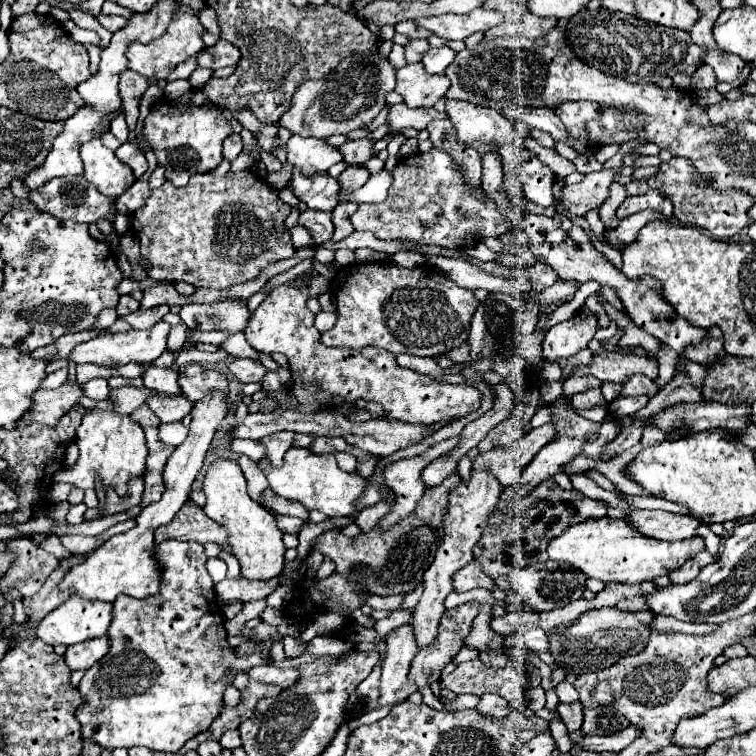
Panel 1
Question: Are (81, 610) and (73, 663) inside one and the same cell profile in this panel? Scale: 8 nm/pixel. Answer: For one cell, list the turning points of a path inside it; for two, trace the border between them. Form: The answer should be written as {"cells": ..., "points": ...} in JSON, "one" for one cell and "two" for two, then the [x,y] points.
{"cells":"two","points":[[68,647],[78,642],[84,642],[84,640],[88,641],[90,638],[99,638],[108,633]]}

